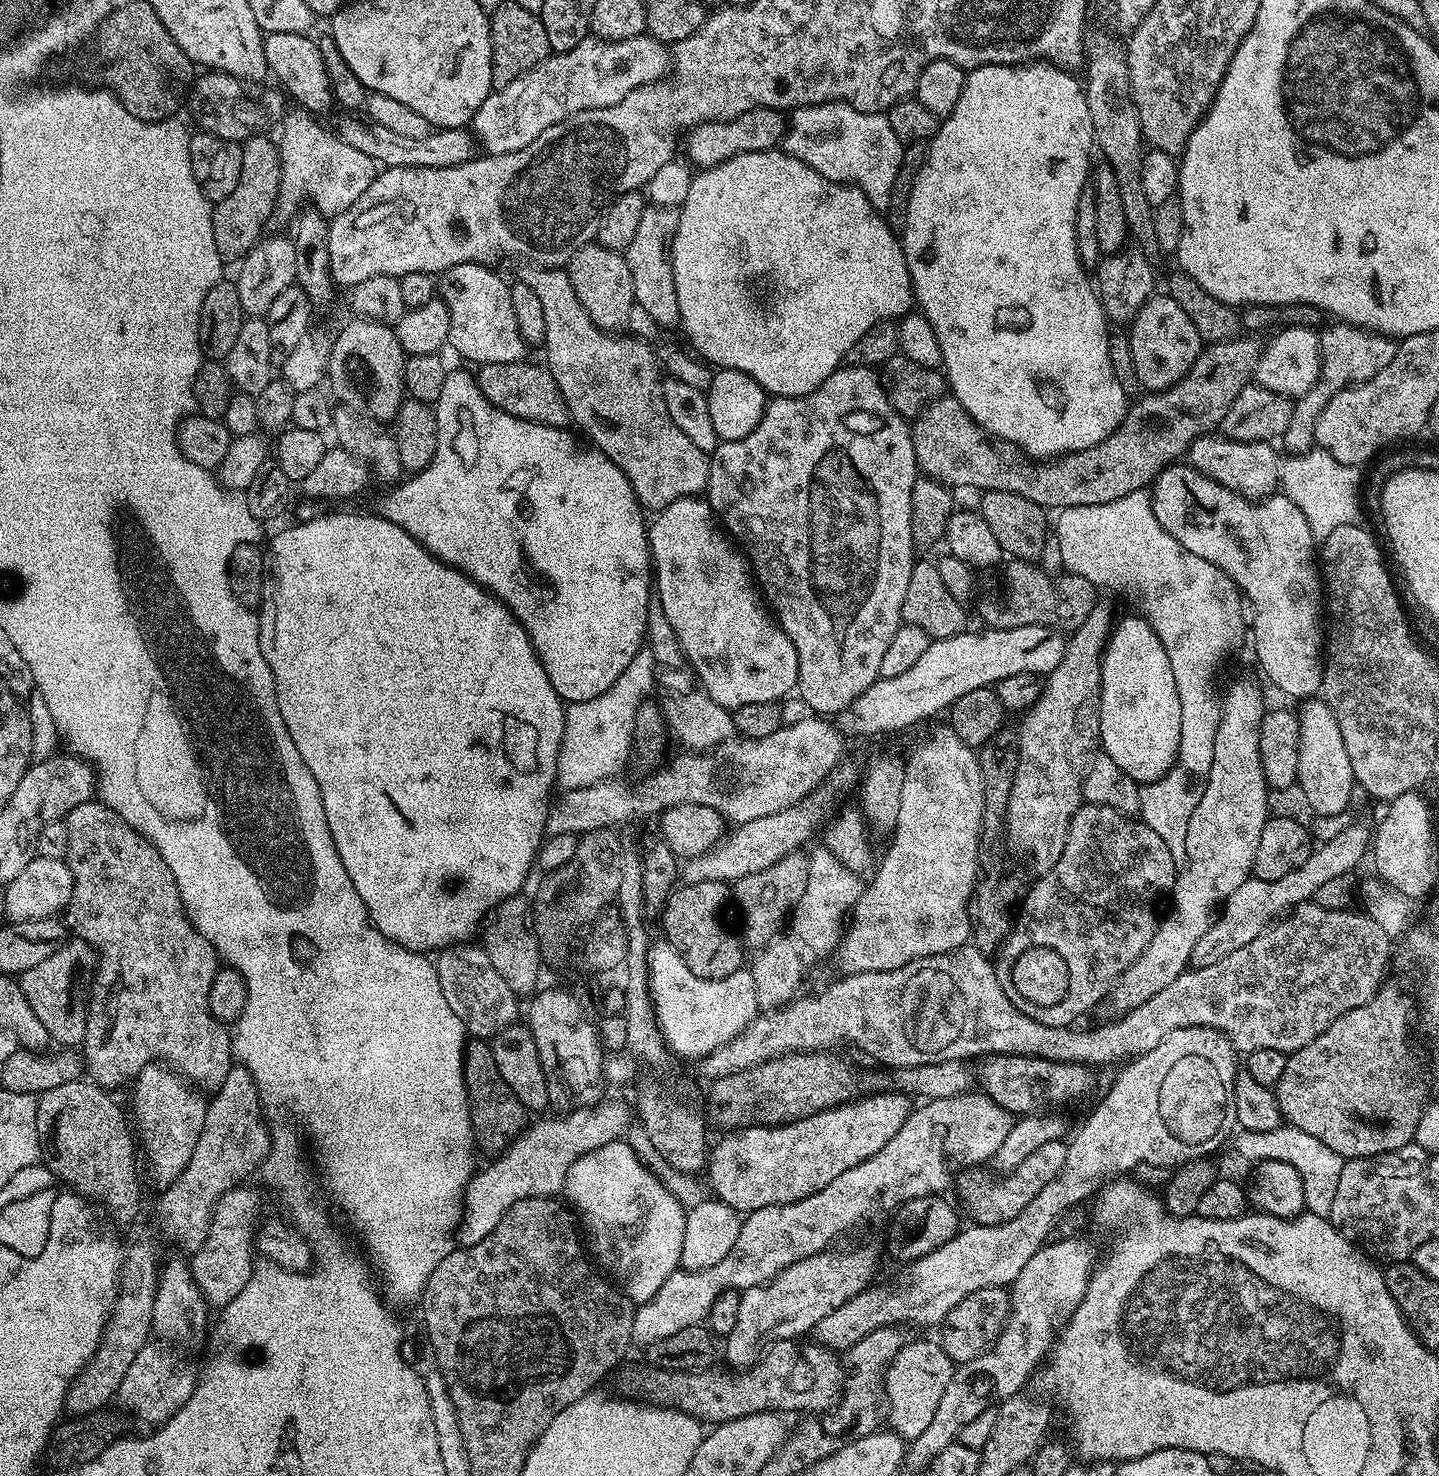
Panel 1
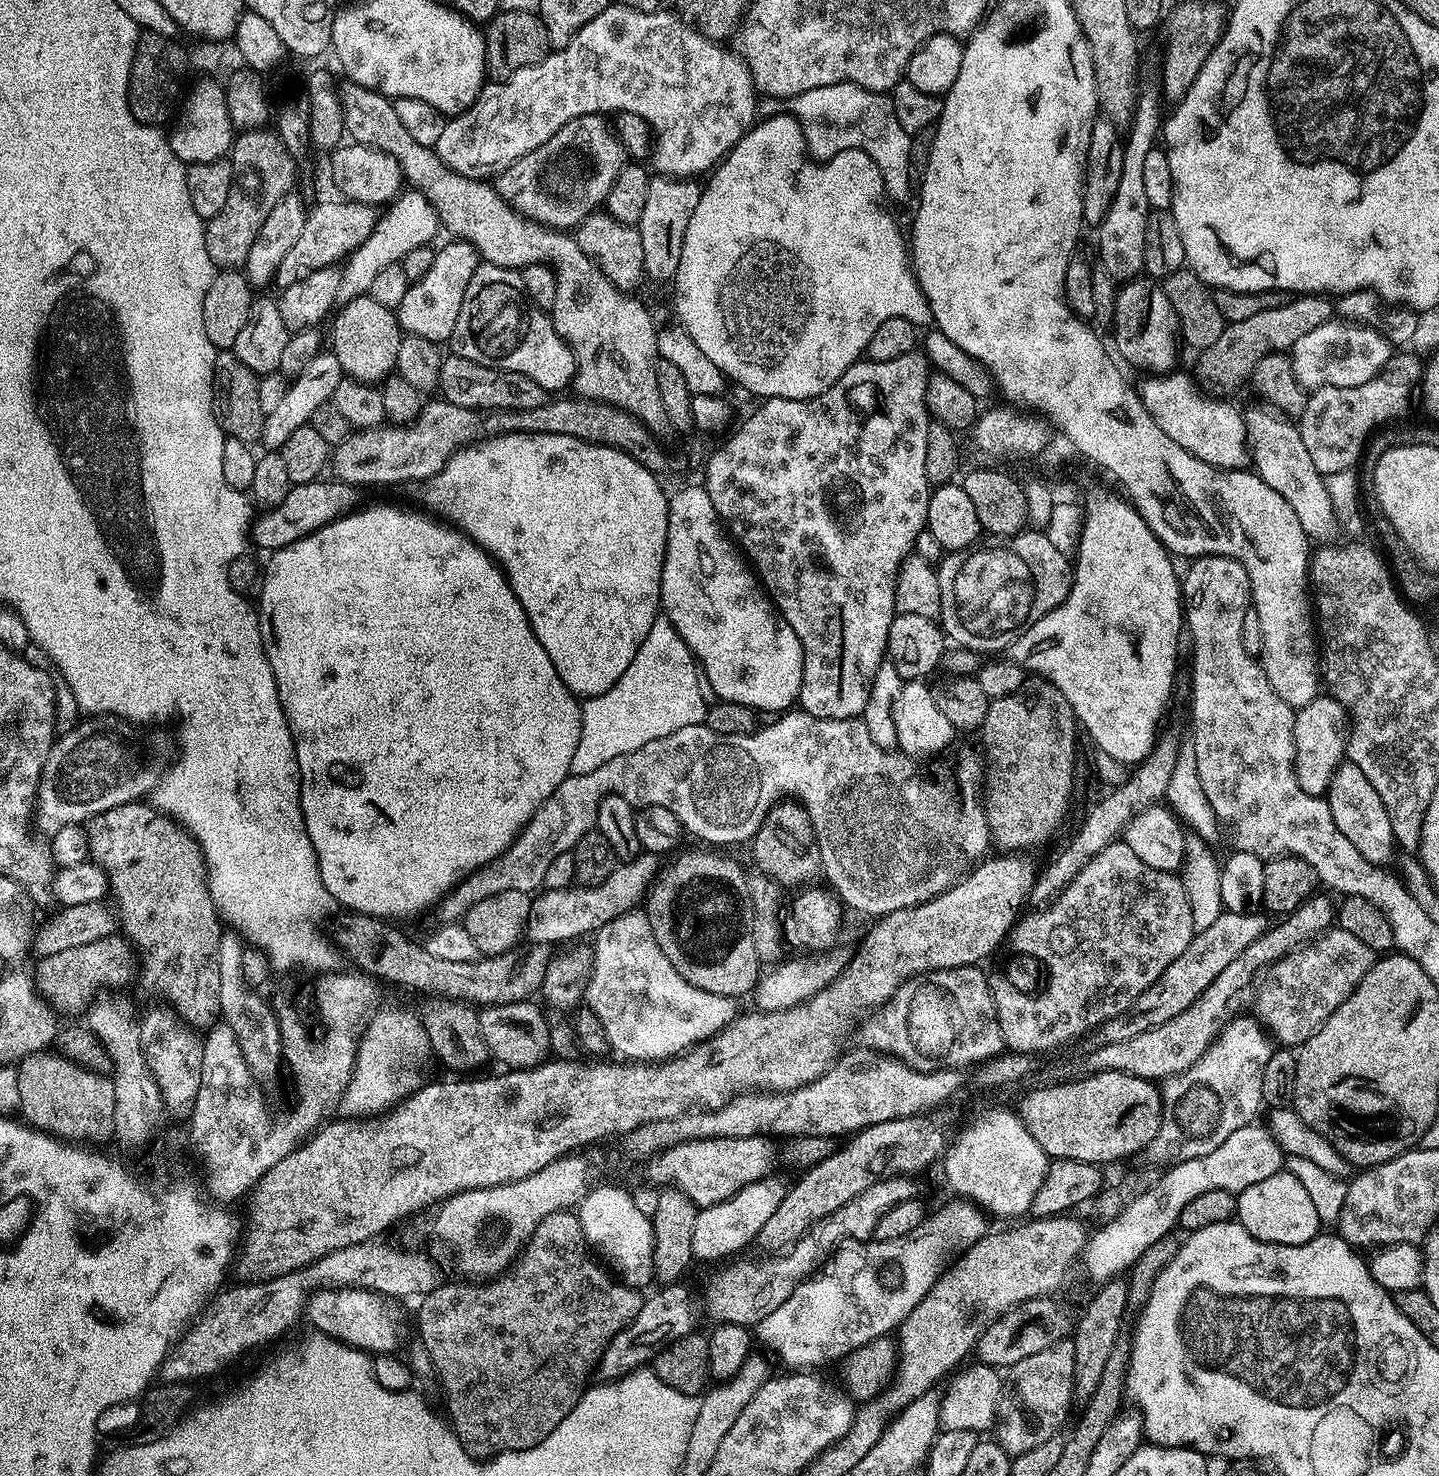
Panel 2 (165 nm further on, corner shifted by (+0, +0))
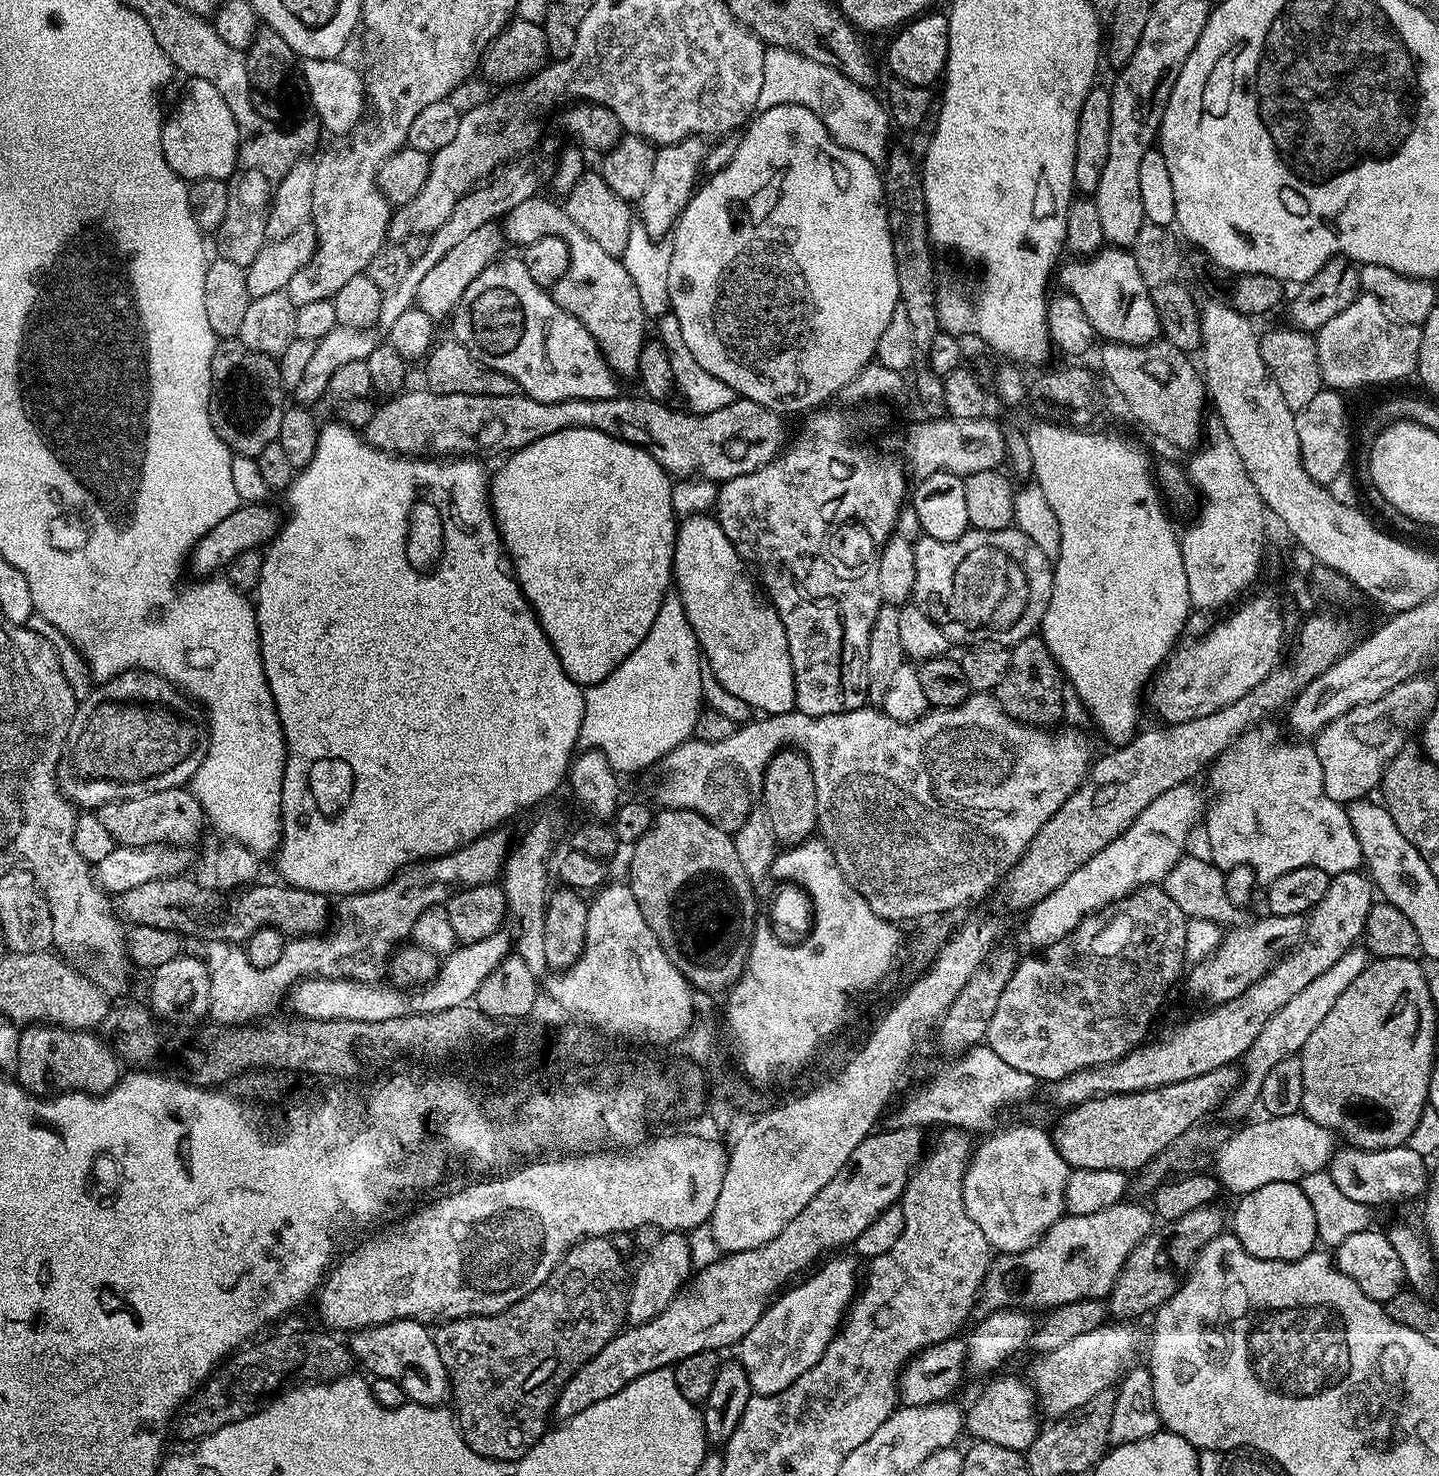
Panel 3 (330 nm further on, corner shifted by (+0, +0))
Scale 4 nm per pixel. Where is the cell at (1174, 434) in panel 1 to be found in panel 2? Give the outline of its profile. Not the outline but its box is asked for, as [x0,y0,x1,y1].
[1194,294,1334,398]

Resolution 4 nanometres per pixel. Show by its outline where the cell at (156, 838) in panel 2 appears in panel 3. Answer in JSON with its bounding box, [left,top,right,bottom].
[98,787,206,848]

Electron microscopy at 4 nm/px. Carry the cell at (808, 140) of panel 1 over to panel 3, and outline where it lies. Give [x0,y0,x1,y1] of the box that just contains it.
[757,47,894,166]

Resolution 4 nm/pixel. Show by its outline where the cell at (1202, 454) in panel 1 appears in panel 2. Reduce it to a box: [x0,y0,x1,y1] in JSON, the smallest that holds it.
[1138,370,1250,470]

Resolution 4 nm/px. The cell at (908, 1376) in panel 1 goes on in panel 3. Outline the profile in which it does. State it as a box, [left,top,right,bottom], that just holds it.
[966,1375,1038,1452]

